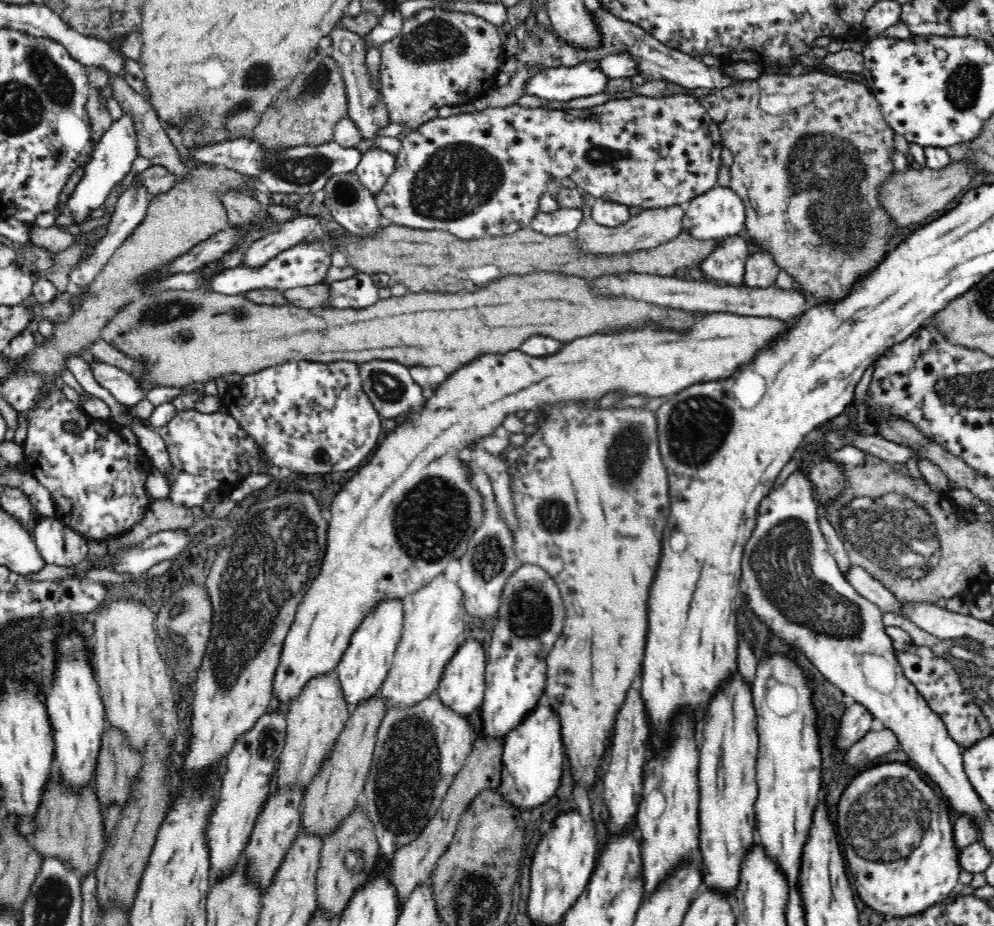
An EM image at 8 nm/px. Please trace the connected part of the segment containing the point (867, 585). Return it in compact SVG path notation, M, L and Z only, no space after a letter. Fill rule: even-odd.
M852 565L848 582L870 602L877 604L885 613L903 615L902 601L890 592L879 580L874 579L861 566Z

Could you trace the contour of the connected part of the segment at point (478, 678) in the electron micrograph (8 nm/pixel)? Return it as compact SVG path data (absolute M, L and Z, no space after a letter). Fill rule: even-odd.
M467 633L464 642L458 646L450 662L446 664L442 678L436 686L440 700L454 712L476 719L483 703L485 692L486 655L480 640L474 640L474 633Z

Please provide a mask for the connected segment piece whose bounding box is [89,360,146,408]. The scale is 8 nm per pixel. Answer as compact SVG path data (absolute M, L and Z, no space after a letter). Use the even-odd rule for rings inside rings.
M98 360L89 363L89 366L96 383L110 391L112 396L123 405L131 408L146 393L132 375L120 368L103 364Z

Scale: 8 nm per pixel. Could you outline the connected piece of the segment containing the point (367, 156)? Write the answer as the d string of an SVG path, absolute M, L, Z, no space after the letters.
M370 148L361 154L354 174L359 176L362 184L374 195L392 174L395 160L395 155L388 151Z

